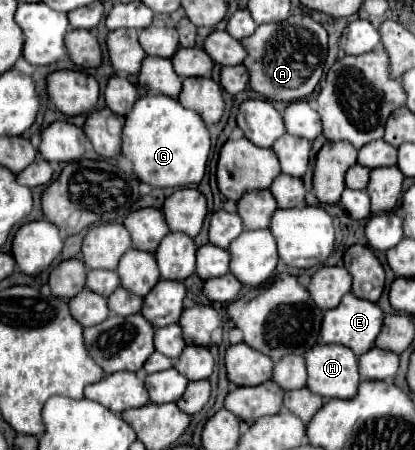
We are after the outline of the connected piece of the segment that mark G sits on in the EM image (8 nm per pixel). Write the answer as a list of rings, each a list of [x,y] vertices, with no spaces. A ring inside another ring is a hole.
[[[164,94],[142,96],[136,100],[130,114],[126,114],[122,154],[134,164],[134,172],[142,182],[158,188],[182,188],[198,184],[204,178],[210,154],[210,132],[202,116],[184,108],[176,98]]]

